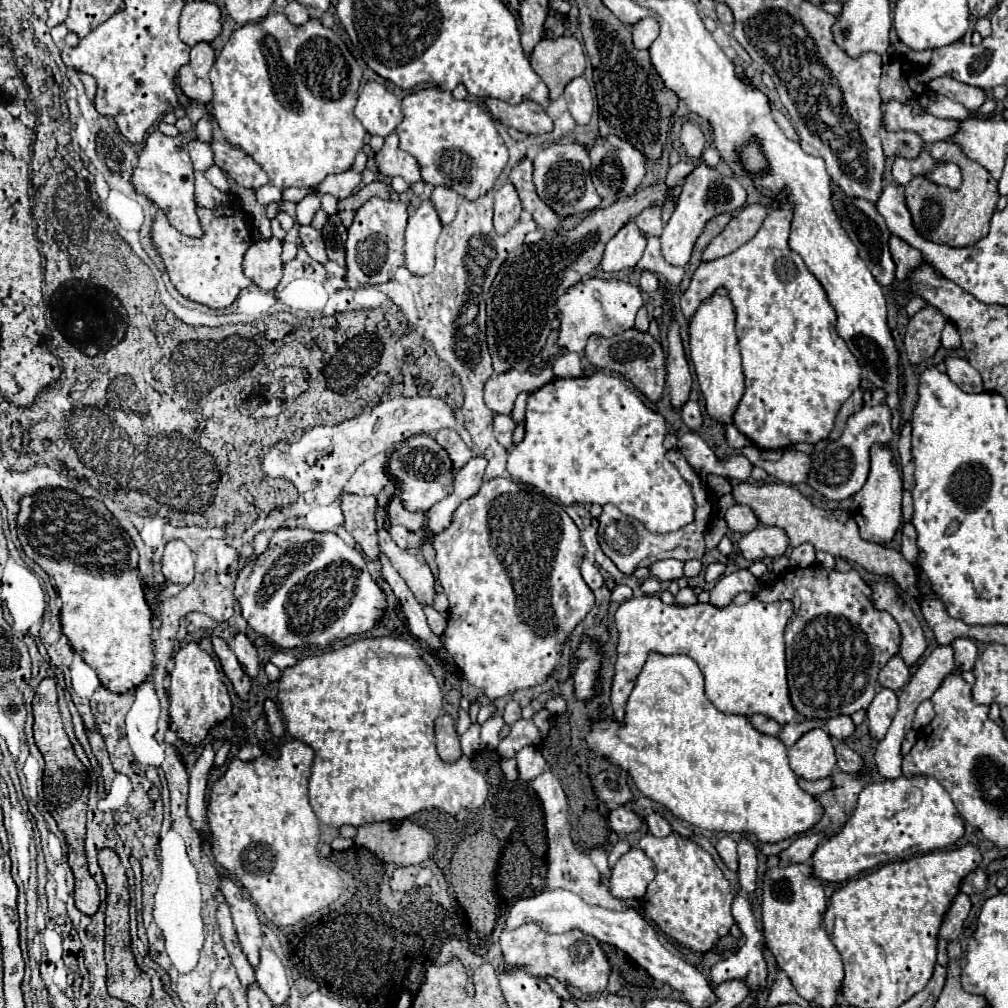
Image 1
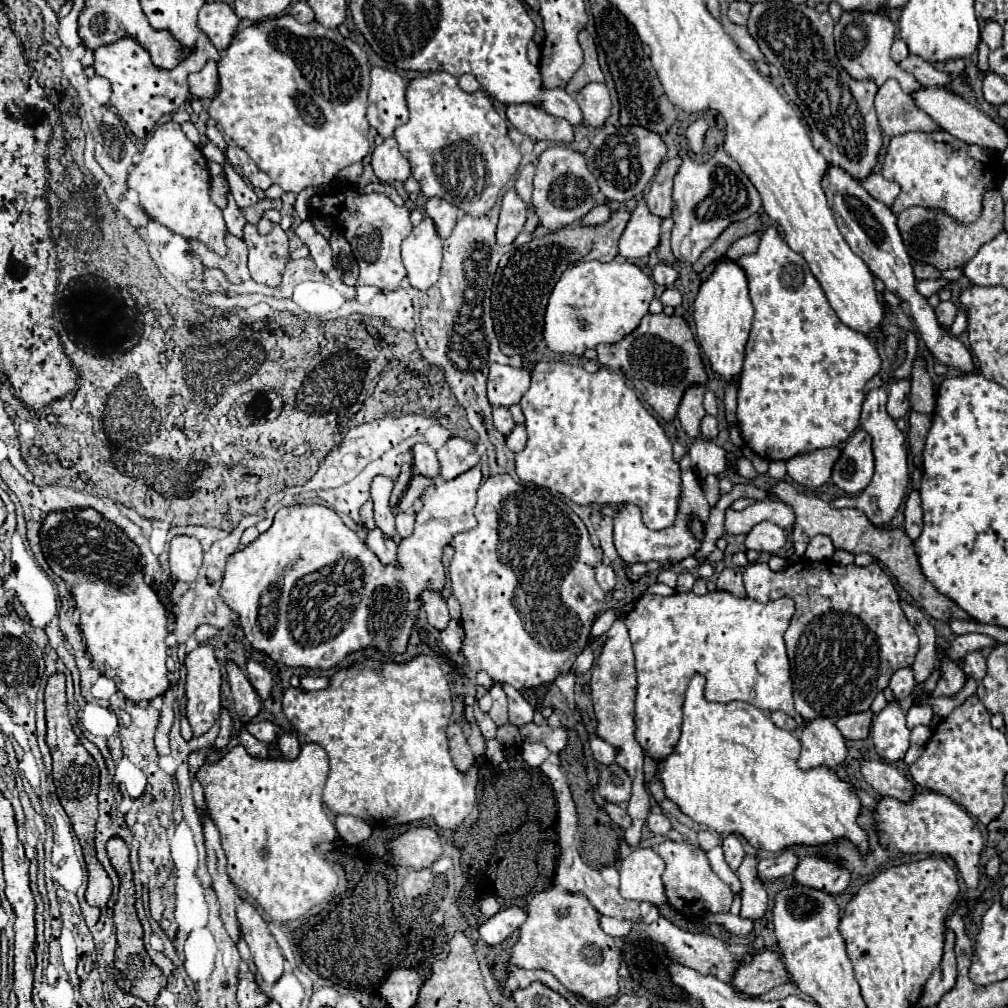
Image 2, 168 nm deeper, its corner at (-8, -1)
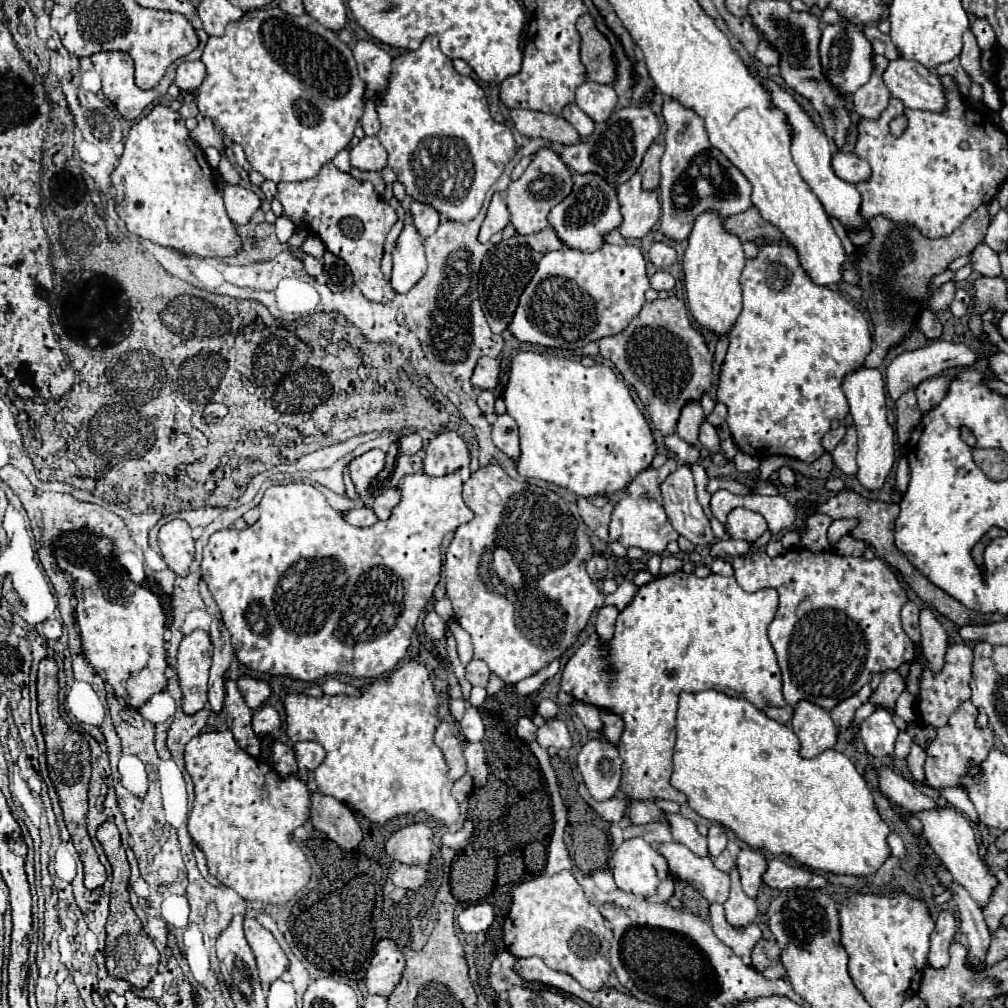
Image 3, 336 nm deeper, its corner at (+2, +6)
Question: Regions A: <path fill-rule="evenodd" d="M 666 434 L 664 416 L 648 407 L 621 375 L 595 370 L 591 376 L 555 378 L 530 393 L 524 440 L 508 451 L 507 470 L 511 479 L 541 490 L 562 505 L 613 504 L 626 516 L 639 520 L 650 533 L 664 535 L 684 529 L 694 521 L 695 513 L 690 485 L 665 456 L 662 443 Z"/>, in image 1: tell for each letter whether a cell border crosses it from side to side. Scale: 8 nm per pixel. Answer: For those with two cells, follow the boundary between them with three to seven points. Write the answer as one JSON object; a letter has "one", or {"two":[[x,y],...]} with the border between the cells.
{"A":"one"}

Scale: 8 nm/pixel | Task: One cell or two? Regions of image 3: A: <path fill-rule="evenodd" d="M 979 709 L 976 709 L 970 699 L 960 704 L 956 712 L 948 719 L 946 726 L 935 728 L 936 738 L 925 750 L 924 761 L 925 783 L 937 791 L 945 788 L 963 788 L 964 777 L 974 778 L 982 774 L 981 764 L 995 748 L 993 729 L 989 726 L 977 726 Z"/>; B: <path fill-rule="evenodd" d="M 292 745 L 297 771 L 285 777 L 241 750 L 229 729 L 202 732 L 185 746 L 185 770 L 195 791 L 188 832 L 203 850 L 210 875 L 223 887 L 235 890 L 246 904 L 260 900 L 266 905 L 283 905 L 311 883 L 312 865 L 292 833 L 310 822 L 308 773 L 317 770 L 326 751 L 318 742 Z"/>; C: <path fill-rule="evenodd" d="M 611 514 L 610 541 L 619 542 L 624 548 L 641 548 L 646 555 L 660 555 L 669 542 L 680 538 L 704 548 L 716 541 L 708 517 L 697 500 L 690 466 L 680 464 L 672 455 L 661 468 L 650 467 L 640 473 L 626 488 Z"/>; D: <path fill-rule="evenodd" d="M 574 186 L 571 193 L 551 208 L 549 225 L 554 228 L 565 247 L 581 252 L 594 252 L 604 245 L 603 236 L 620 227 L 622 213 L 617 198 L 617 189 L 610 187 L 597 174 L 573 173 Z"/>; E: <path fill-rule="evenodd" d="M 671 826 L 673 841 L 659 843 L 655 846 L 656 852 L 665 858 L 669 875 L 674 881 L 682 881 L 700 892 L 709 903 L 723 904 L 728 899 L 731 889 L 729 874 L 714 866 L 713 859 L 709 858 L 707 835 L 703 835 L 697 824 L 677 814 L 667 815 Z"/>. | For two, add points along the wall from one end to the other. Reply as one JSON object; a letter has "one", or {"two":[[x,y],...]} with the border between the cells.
{"A":"one","B":"one","C":{"two":[[680,464],[660,485],[662,507],[665,515],[680,537]]},"D":"one","E":{"two":[[673,841],[683,843],[697,855],[708,857]]}}

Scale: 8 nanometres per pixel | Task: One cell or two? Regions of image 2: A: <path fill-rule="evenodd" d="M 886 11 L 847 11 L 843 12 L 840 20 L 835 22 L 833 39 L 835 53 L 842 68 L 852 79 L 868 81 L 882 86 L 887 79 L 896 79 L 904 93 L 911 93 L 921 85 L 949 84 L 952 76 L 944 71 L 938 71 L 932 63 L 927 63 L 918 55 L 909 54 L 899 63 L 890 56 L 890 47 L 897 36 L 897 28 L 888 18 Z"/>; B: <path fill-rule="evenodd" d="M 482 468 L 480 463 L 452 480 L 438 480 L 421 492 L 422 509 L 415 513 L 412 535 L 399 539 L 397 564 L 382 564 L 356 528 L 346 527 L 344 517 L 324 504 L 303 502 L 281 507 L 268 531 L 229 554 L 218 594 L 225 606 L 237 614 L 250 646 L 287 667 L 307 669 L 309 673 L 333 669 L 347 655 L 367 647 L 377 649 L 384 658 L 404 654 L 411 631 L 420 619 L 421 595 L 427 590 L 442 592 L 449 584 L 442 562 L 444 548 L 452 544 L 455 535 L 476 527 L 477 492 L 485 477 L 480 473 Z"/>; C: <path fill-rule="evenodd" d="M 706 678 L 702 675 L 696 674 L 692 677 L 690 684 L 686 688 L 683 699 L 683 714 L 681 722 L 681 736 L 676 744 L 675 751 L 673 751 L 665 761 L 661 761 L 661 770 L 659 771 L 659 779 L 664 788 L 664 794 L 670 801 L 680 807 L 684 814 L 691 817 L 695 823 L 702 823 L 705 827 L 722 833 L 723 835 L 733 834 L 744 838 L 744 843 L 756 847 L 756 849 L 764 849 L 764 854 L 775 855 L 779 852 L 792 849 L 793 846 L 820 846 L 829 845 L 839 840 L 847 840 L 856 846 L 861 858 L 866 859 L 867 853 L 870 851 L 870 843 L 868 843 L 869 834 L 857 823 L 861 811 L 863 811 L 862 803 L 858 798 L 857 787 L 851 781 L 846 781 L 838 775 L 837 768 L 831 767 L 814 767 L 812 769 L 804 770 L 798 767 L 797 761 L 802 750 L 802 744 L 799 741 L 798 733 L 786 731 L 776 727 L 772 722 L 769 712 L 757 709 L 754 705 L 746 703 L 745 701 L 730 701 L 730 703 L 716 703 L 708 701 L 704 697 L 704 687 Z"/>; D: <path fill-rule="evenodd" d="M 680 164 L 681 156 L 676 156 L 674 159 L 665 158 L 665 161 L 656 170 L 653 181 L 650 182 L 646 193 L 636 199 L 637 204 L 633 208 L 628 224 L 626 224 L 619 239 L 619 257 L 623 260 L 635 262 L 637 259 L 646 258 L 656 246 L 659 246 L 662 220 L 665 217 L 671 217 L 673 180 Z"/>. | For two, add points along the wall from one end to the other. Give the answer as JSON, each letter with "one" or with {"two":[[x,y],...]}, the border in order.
{"A":{"two":[[898,63],[901,68],[910,73],[921,84]]},"B":"one","C":"one","D":{"two":[[641,197],[645,200],[647,208],[662,218]]}}

